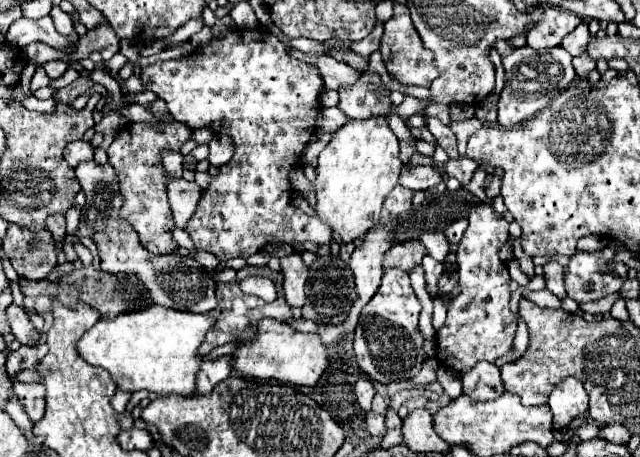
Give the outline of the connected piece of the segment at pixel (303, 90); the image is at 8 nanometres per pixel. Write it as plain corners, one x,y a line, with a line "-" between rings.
266,29
252,31
232,31
226,37
212,39
208,45
196,49
188,57
174,61
156,61
142,69
140,75
146,89
154,91
168,107
170,115
190,127
210,127
214,133
228,135
234,141
234,157
218,167
218,175
212,177
208,189
186,225
196,249
216,255
222,263
232,257
244,257
258,253
270,243
298,245
314,241
318,245
330,245
332,229
320,221
320,217
310,217
292,203
292,183
290,171
302,161
308,141
314,137
314,123
320,113
318,93
324,83
318,69
310,69
304,61
294,59
280,39

